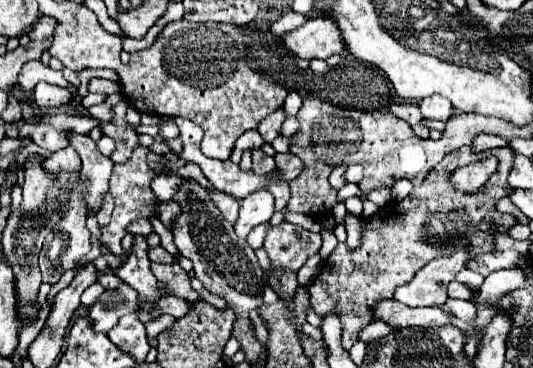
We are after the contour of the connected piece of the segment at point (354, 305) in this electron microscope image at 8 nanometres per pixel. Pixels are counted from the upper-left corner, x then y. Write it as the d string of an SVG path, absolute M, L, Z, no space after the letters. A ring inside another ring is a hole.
M461 146L455 152L449 152L419 184L413 192L399 200L379 208L373 216L361 220L361 244L355 250L349 250L347 244L339 242L329 258L321 264L319 276L309 286L311 306L323 318L329 312L339 312L343 324L343 350L349 350L363 326L373 322L373 308L387 298L393 298L393 290L403 280L411 280L417 268L423 268L433 258L441 258L457 248L469 252L469 260L475 260L479 254L491 252L495 248L495 236L507 234L517 218L497 210L499 198L511 192L507 184L507 174L513 166L513 152L509 148L489 150L499 158L497 172L491 180L475 194L461 194L449 184L449 172L479 160L487 152L471 152L471 146ZM491 218L491 230L479 230L479 224Z

